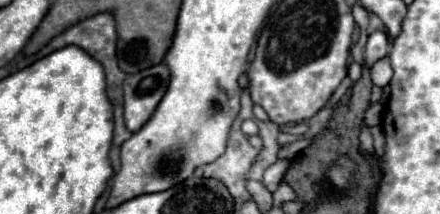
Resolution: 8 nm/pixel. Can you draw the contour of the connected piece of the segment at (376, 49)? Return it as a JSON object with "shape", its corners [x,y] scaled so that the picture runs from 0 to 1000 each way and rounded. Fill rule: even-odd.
{"shape":[[[850,145],[850,154],[836,173],[836,201],[832,201],[827,294],[832,294],[836,313],[845,313],[859,276],[868,276],[868,266],[882,257],[882,229],[886,229],[882,164],[868,154],[868,145]]]}

